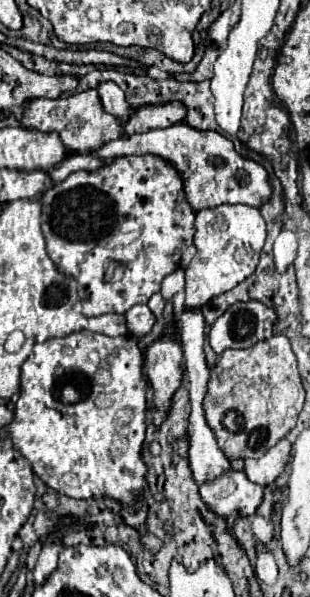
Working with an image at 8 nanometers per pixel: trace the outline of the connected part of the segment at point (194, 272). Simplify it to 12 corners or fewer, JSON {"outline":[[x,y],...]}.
{"outline":[[258,209],[196,213],[186,309],[248,279],[266,239]]}

